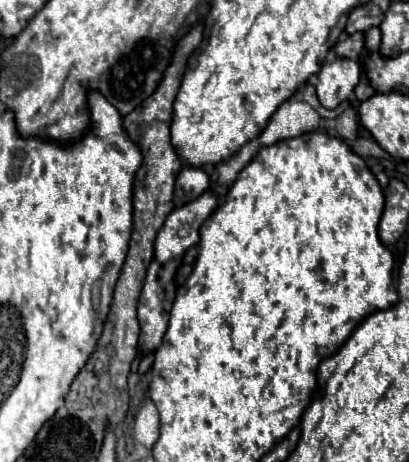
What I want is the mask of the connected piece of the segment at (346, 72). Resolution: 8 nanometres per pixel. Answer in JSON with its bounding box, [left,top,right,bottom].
[317,58,361,108]

